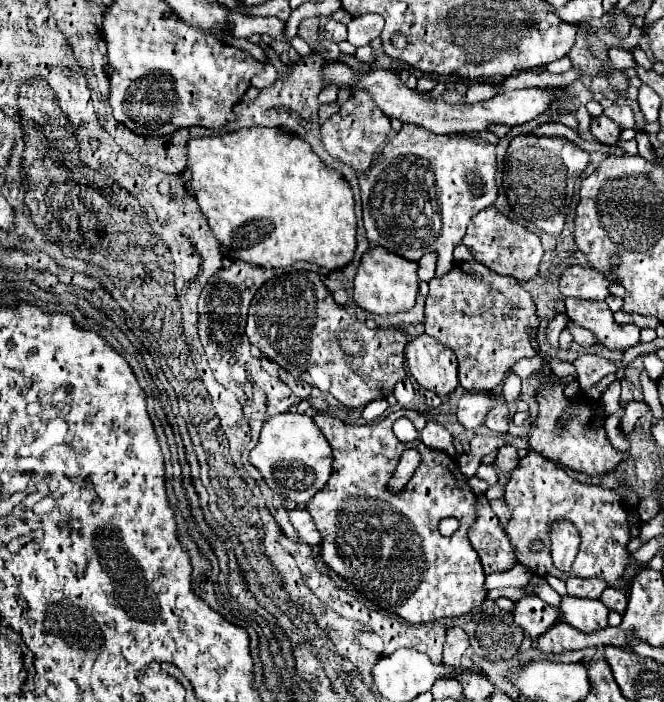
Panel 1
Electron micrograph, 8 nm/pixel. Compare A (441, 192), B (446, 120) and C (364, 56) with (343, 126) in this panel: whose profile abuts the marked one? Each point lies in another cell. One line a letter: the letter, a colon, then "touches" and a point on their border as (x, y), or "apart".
A: touches (376, 154)
B: touches (373, 101)
C: apart

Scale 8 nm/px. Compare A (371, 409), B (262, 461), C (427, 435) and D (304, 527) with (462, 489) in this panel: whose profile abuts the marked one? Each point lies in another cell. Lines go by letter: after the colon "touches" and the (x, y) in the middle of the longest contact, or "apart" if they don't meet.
A: touches (378, 418)
B: touches (332, 456)
C: touches (434, 449)
D: touches (315, 525)

